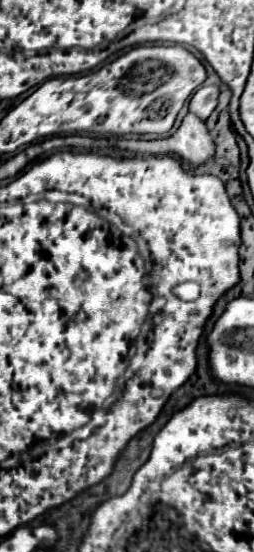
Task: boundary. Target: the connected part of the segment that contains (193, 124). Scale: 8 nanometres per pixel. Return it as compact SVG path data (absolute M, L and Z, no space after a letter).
M189 113L175 135L155 141L123 139L123 149L141 155L167 155L175 153L193 167L199 167L215 157L215 139L207 131L207 125Z

